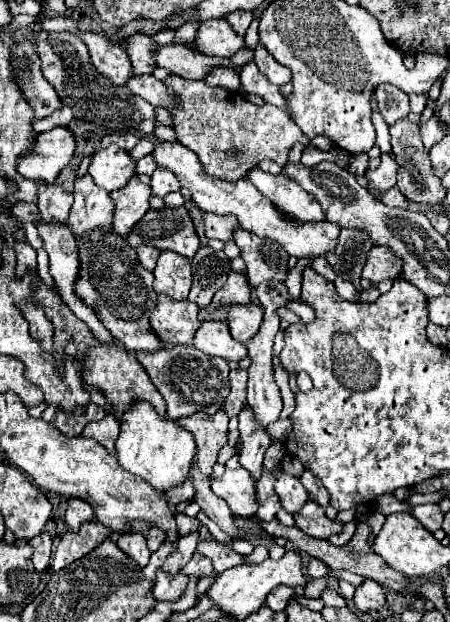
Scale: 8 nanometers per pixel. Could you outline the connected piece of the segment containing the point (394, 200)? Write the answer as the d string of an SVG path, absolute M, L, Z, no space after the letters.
M394 187L390 191L386 191L386 195L382 197L382 201L388 205L388 207L400 207L400 209L406 209L406 197Z

